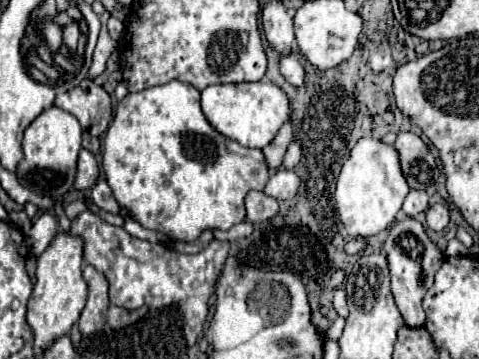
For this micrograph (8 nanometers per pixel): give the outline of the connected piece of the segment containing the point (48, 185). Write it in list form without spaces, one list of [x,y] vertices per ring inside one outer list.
[[[59,107],[43,111],[27,129],[23,137],[23,161],[17,169],[17,179],[23,187],[49,197],[63,197],[75,181],[77,155],[81,151],[81,127],[79,121]]]

